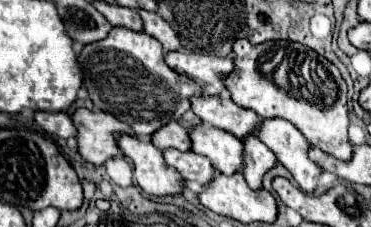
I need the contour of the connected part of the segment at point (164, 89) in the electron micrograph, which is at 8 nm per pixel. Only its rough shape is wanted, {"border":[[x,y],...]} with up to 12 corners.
{"border":[[113,28],[83,48],[95,108],[143,140],[203,94],[155,38]]}

